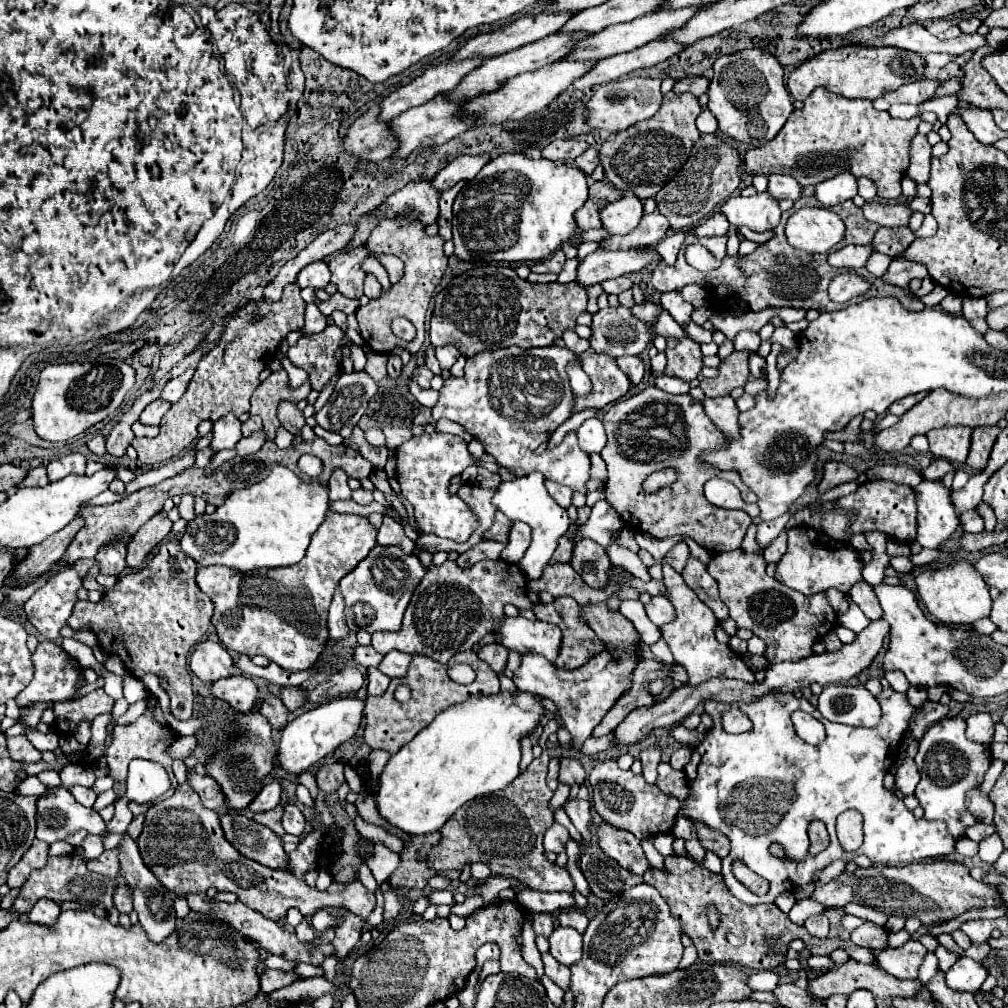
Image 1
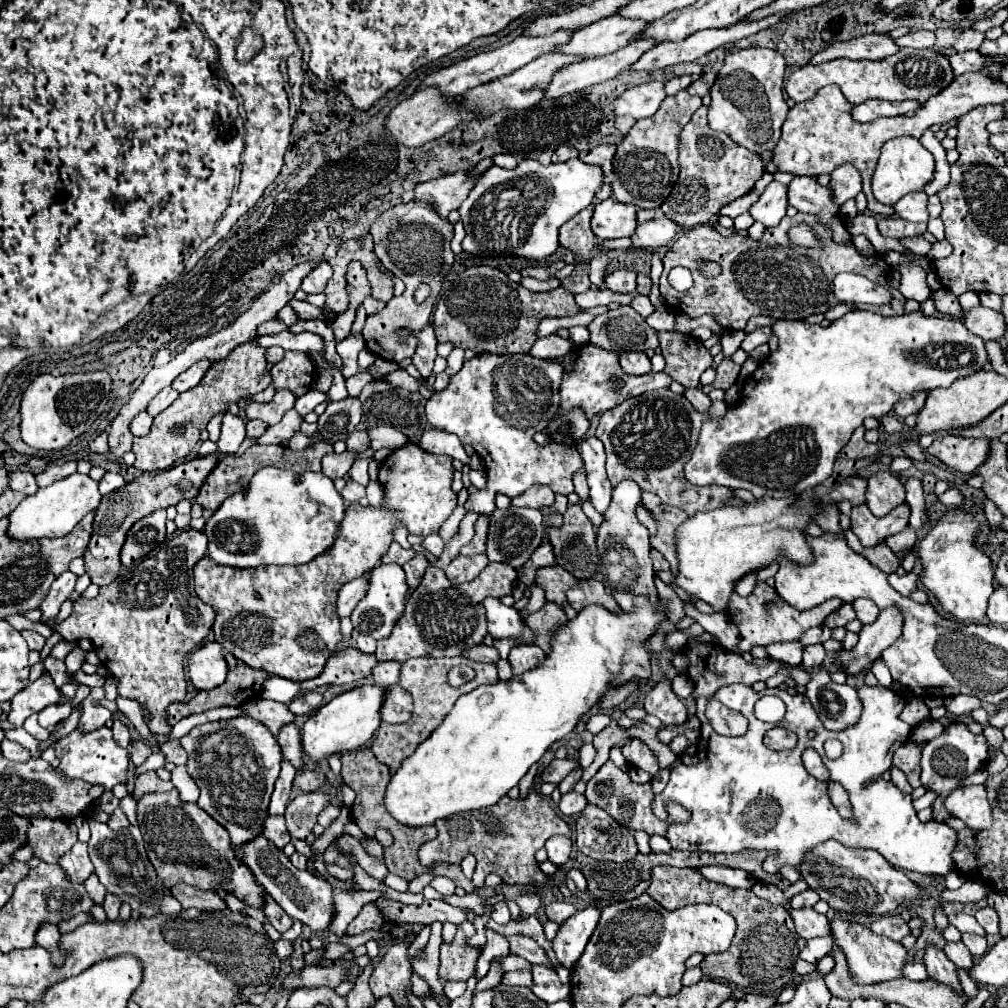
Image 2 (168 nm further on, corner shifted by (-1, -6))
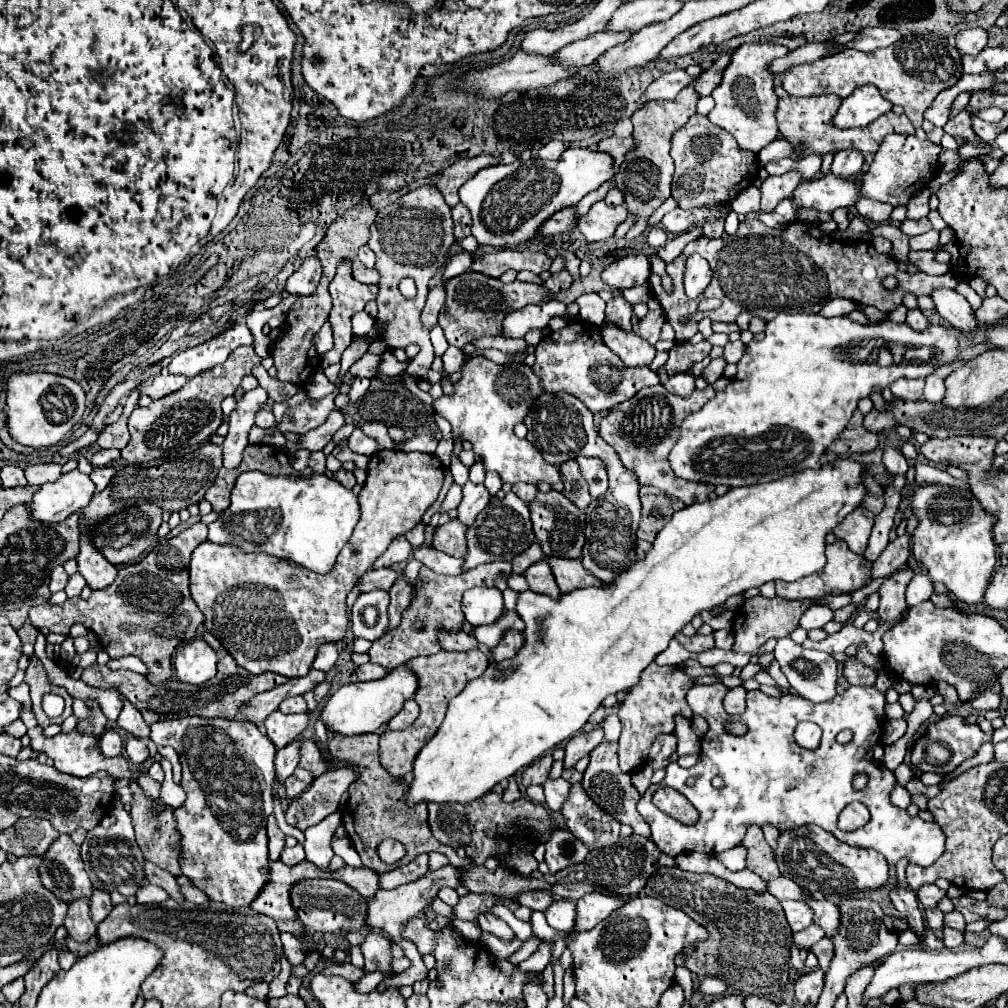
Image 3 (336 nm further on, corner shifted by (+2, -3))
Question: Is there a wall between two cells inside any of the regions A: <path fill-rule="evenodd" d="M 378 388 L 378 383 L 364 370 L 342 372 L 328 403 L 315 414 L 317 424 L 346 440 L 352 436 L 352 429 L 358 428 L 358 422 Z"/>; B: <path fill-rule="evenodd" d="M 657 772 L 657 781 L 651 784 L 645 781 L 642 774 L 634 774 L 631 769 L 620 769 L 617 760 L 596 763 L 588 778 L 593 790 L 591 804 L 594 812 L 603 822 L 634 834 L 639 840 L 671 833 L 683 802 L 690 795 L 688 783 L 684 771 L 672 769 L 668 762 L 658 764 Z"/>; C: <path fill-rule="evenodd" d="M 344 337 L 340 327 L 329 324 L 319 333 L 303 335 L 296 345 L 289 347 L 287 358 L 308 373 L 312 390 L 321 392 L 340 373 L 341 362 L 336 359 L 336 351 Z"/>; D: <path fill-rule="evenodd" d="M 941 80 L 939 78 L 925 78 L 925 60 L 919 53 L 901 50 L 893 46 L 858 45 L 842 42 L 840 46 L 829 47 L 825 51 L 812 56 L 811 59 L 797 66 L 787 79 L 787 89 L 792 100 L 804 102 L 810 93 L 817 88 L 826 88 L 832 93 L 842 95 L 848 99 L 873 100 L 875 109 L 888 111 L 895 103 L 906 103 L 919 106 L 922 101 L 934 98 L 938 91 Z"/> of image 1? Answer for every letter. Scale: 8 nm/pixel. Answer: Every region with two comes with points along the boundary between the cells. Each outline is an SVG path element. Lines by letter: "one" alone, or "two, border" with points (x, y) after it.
A: one
B: two, border (655, 783), (664, 792), (676, 796), (682, 802)
C: one
D: two, border (924, 78), (906, 82), (873, 100)

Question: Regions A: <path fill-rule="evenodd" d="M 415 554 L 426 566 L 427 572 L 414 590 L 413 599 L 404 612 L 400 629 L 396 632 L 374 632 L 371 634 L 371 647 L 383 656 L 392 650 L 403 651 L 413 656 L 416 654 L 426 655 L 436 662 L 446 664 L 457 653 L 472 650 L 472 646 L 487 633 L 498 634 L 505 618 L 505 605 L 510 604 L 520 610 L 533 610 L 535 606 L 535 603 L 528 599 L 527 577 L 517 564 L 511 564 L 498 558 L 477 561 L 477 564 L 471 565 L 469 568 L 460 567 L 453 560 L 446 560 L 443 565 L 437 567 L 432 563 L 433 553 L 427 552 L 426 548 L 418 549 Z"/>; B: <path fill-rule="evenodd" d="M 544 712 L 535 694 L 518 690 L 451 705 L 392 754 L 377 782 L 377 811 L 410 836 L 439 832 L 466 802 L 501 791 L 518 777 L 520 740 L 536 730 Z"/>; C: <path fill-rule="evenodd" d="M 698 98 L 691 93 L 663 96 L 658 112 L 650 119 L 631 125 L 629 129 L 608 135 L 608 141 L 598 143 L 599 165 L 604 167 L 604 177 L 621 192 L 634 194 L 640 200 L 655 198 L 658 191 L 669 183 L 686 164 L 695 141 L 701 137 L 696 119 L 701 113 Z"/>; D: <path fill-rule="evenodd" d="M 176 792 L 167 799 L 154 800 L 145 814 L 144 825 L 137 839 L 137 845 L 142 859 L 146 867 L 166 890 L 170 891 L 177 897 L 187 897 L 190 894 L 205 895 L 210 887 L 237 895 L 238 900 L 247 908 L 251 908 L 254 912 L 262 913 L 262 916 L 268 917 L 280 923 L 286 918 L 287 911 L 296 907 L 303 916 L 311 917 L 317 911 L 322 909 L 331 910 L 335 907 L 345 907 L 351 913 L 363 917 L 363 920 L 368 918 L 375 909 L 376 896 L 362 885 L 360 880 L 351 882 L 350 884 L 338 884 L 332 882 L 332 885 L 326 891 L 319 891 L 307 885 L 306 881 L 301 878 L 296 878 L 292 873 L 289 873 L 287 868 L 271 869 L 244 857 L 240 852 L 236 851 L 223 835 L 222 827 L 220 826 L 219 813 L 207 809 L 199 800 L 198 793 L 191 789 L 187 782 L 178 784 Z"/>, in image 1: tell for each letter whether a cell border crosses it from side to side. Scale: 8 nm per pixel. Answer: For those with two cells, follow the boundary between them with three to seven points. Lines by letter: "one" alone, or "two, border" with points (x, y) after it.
A: one
B: one
C: one
D: one

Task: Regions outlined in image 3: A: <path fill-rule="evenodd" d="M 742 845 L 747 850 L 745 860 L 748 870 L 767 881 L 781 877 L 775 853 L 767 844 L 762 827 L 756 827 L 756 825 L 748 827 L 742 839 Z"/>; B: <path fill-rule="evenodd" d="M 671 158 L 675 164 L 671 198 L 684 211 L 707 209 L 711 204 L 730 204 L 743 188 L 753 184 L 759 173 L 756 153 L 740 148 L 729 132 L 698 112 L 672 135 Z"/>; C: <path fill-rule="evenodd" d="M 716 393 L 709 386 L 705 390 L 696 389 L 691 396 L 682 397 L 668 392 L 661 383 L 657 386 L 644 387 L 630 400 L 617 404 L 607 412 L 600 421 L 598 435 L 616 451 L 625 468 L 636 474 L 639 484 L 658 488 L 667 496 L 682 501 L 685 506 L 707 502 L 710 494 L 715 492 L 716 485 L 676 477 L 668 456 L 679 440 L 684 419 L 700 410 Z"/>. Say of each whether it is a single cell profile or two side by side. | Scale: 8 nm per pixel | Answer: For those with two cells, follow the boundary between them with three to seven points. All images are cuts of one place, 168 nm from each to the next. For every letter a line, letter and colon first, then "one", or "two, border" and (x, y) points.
A: one
B: one
C: one

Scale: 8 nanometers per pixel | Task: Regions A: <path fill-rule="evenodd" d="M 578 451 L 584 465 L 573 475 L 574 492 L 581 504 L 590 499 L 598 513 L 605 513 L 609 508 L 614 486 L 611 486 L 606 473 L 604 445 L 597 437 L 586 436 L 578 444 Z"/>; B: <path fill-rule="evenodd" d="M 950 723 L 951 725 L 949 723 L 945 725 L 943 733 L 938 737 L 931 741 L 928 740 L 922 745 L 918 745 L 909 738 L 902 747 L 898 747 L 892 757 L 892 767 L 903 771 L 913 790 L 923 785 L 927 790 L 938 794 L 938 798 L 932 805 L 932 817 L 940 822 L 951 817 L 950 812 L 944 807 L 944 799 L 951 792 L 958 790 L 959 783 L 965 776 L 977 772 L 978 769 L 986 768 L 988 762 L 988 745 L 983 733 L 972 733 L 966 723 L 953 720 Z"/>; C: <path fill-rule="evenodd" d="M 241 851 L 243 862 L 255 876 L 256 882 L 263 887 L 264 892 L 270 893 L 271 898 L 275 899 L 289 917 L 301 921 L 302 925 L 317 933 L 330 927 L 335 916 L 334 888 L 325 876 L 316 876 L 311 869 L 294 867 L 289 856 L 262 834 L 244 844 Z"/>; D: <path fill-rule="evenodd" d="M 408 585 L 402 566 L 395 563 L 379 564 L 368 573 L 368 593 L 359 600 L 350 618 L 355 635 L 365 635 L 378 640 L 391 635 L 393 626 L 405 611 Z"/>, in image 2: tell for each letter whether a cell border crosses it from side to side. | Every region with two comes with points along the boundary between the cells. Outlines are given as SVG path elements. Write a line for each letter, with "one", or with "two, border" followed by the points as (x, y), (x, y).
A: two, border (583, 467), (586, 483), (590, 498)
B: two, border (921, 745), (919, 780), (922, 784)
C: one
D: one

